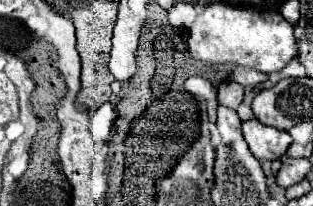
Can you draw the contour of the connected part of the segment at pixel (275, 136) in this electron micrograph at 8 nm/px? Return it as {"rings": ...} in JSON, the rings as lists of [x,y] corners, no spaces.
{"rings":[[[256,119],[242,121],[242,135],[250,151],[258,159],[266,159],[266,161],[282,159],[292,143],[292,137],[286,131],[278,131],[276,127],[268,127]]]}

